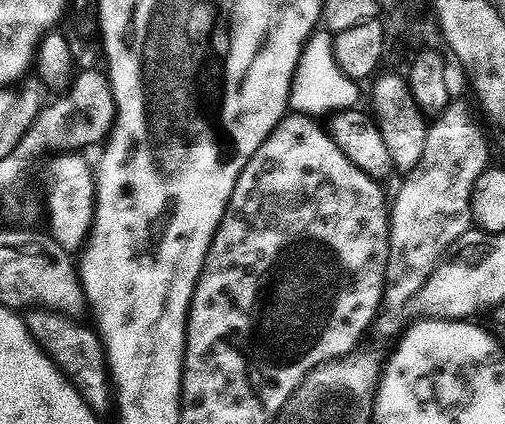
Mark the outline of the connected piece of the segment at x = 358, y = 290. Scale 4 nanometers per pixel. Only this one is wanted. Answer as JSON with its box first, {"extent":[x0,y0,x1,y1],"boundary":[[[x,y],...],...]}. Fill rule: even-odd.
{"extent":[181,115,389,407],"boundary":[[[286,115],[282,119],[239,175],[221,226],[213,237],[189,308],[189,325],[185,329],[185,370],[181,376],[183,389],[191,389],[191,385],[197,385],[197,379],[223,379],[221,389],[215,387],[204,390],[204,401],[208,397],[213,397],[213,401],[221,401],[221,393],[225,393],[225,381],[229,381],[229,393],[241,393],[237,401],[249,401],[249,405],[255,407],[259,407],[259,401],[253,401],[253,393],[249,393],[249,389],[237,389],[233,381],[241,381],[241,385],[253,385],[259,398],[266,395],[281,397],[281,393],[273,393],[273,389],[289,389],[289,385],[293,385],[293,381],[297,381],[297,377],[301,377],[305,369],[311,372],[327,361],[334,361],[354,352],[361,336],[372,325],[377,308],[383,304],[389,221],[387,203],[385,205],[379,187],[381,185],[357,167],[343,151],[337,149],[330,134],[324,128],[321,130],[316,123],[318,122],[312,116],[306,115]]]}

